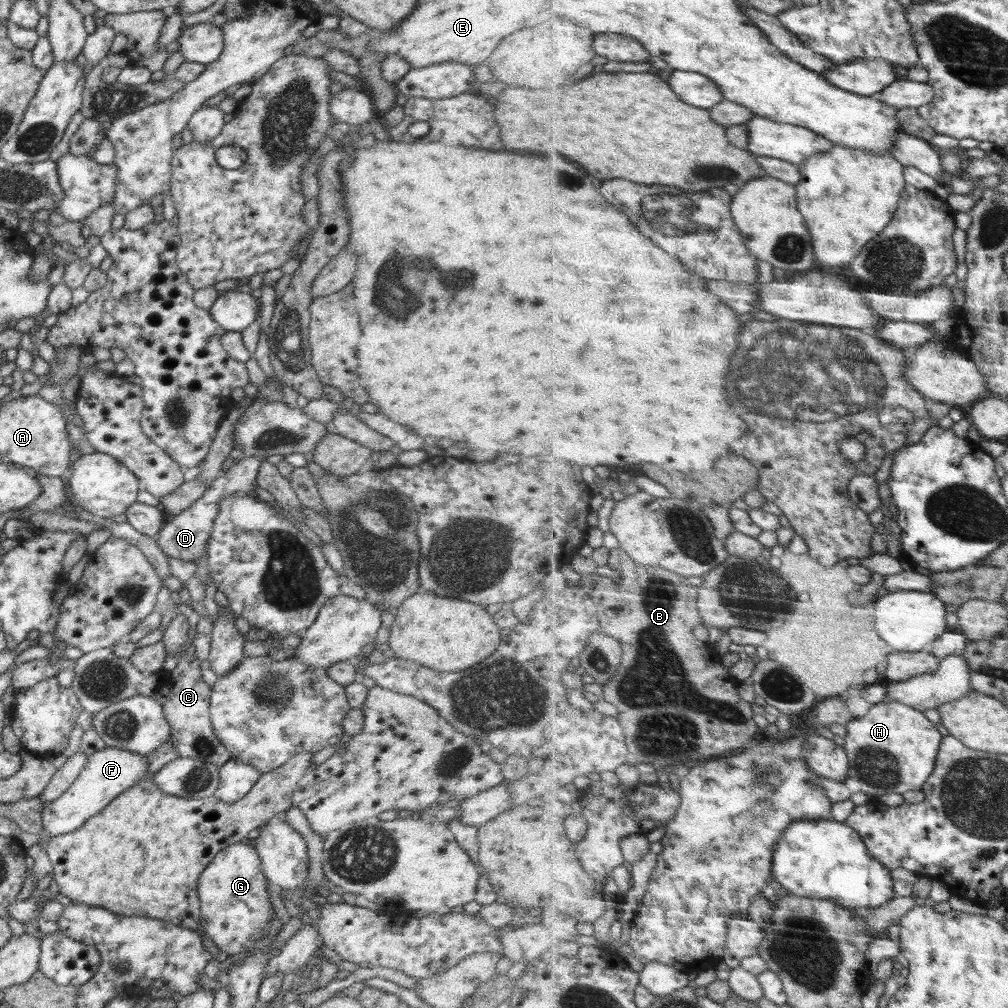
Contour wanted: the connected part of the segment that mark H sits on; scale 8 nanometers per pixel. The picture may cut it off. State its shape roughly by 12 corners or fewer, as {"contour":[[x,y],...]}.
{"contour":[[874,704],[846,727],[852,794],[925,789],[945,736],[923,710]]}

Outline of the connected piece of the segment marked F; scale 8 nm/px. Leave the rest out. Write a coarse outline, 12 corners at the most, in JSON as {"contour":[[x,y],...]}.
{"contour":[[91,754],[41,812],[43,841],[78,830],[150,778],[146,754]]}

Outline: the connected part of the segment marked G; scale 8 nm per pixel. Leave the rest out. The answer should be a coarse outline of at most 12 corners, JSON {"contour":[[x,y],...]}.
{"contour":[[246,841],[198,879],[202,931],[229,956],[251,950],[274,911]]}

